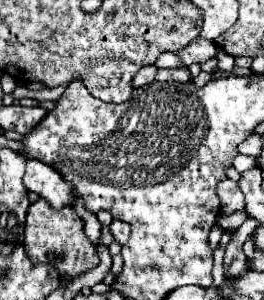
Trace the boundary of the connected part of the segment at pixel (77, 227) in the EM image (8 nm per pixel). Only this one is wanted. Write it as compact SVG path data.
M42 198L32 202L28 208L26 226L24 226L24 248L32 262L48 260L60 274L72 278L98 264L96 244L92 244L90 238L84 234L84 220L76 214L74 206L54 210Z

